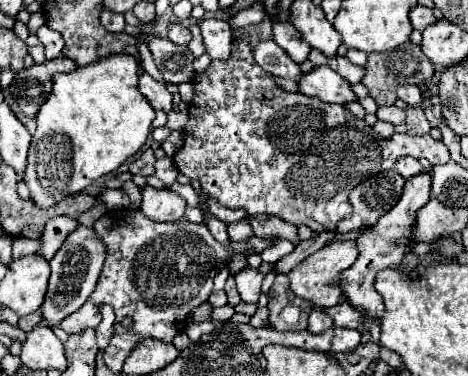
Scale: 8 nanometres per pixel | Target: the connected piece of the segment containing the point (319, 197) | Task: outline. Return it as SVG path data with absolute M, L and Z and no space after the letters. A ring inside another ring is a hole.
M247 39L233 43L233 55L227 61L213 61L205 73L195 75L195 97L189 103L189 121L183 129L185 145L173 161L179 173L199 181L203 193L223 207L245 209L249 215L275 215L293 225L307 225L317 233L335 231L337 223L351 215L349 191L365 175L391 169L399 157L425 157L431 165L447 163L449 149L431 135L379 137L363 119L355 119L345 105L323 103L317 97L289 93L275 85L253 59Z

